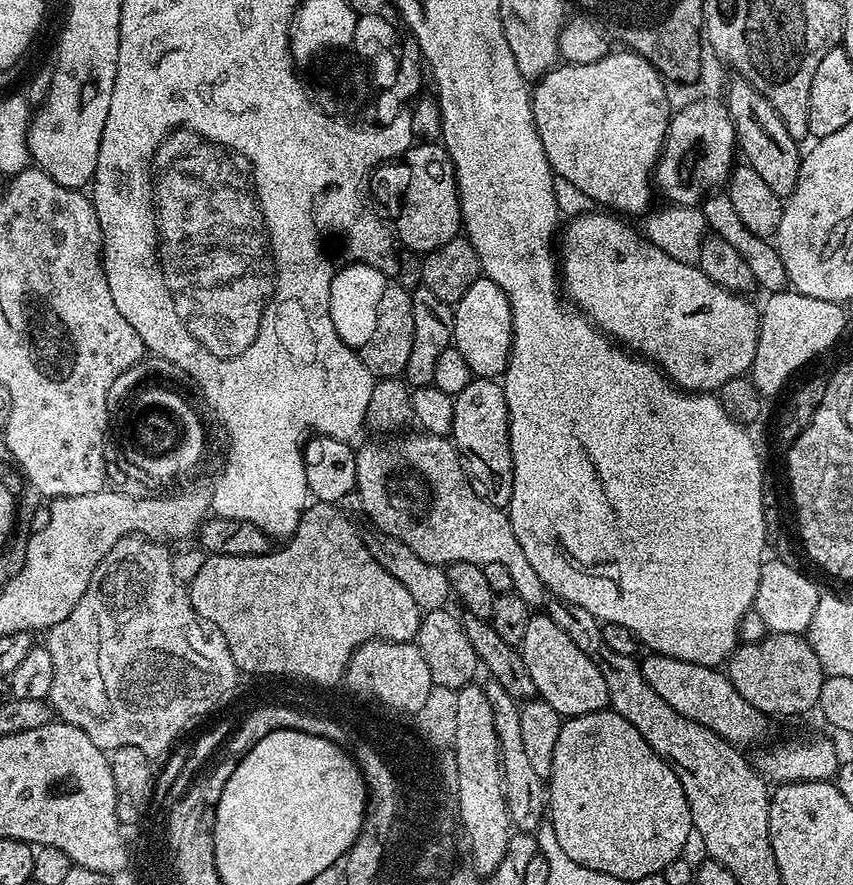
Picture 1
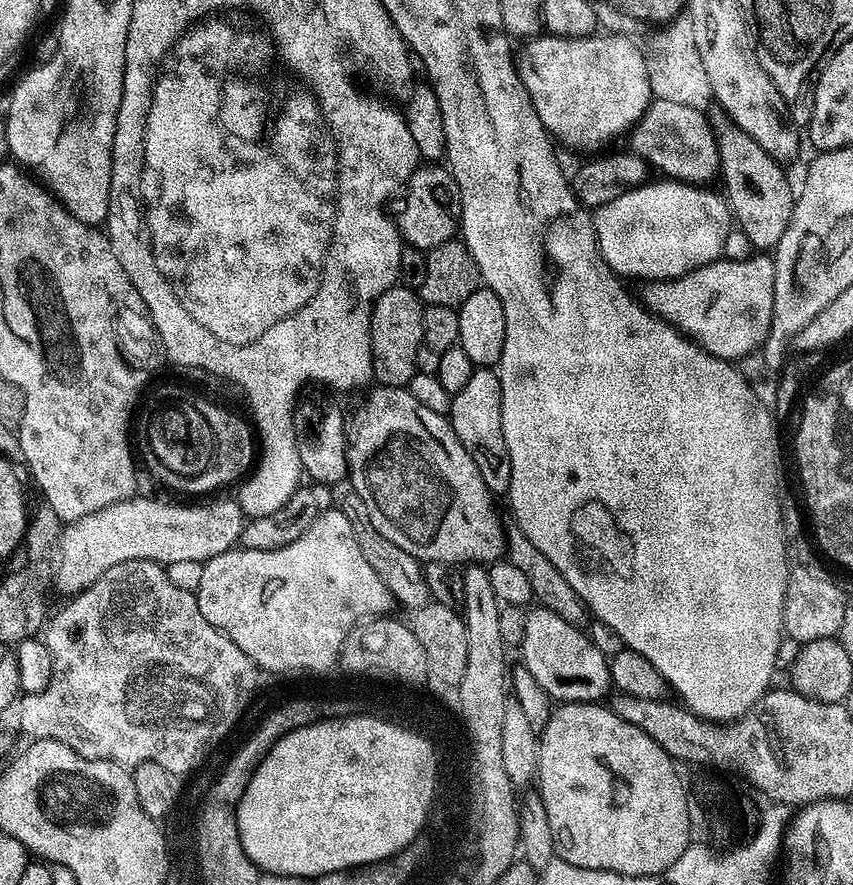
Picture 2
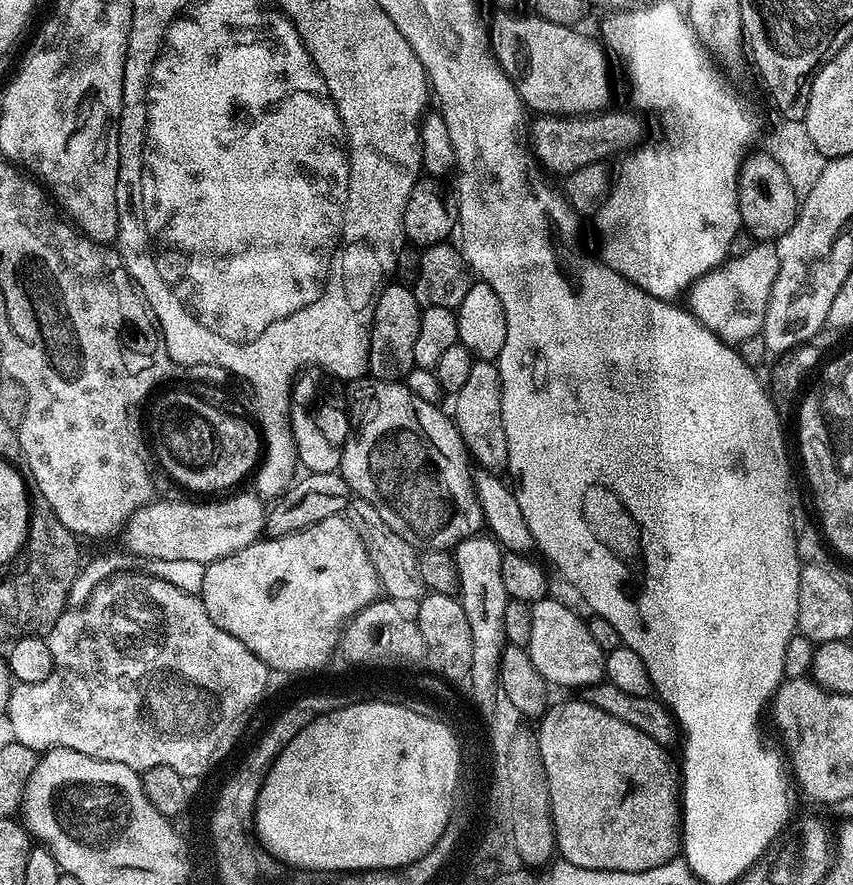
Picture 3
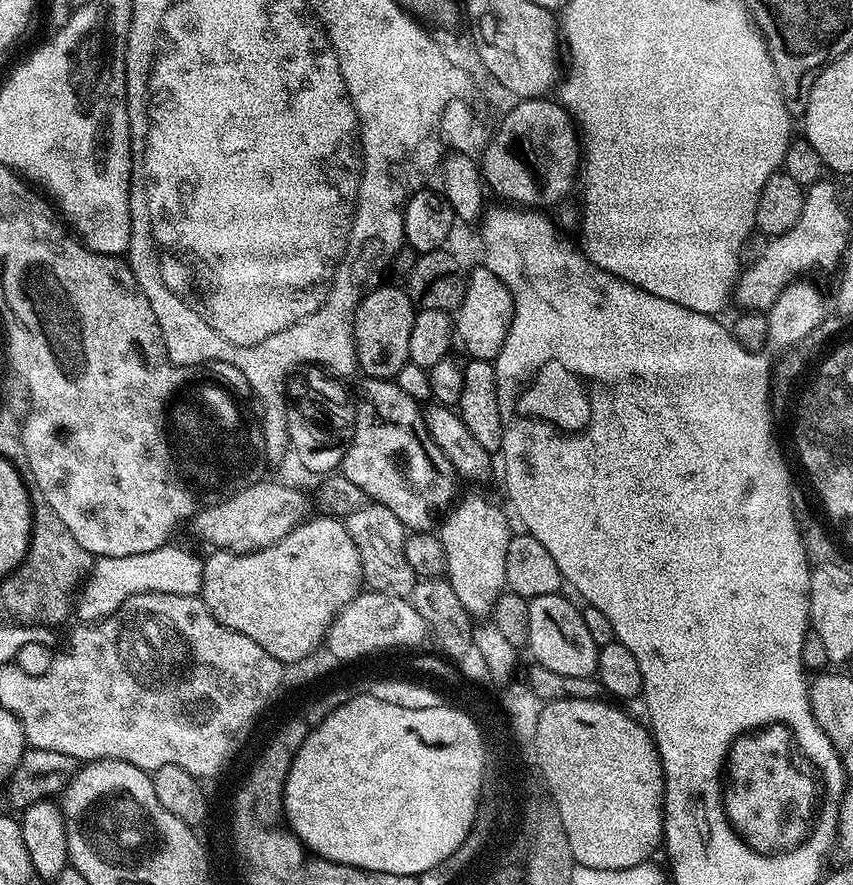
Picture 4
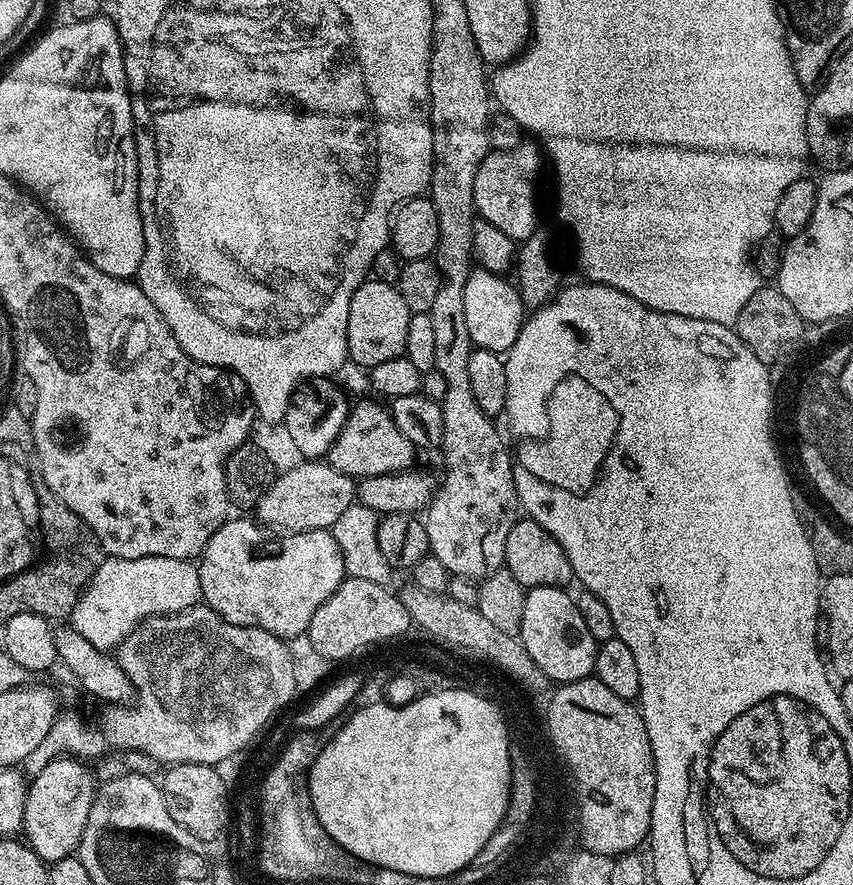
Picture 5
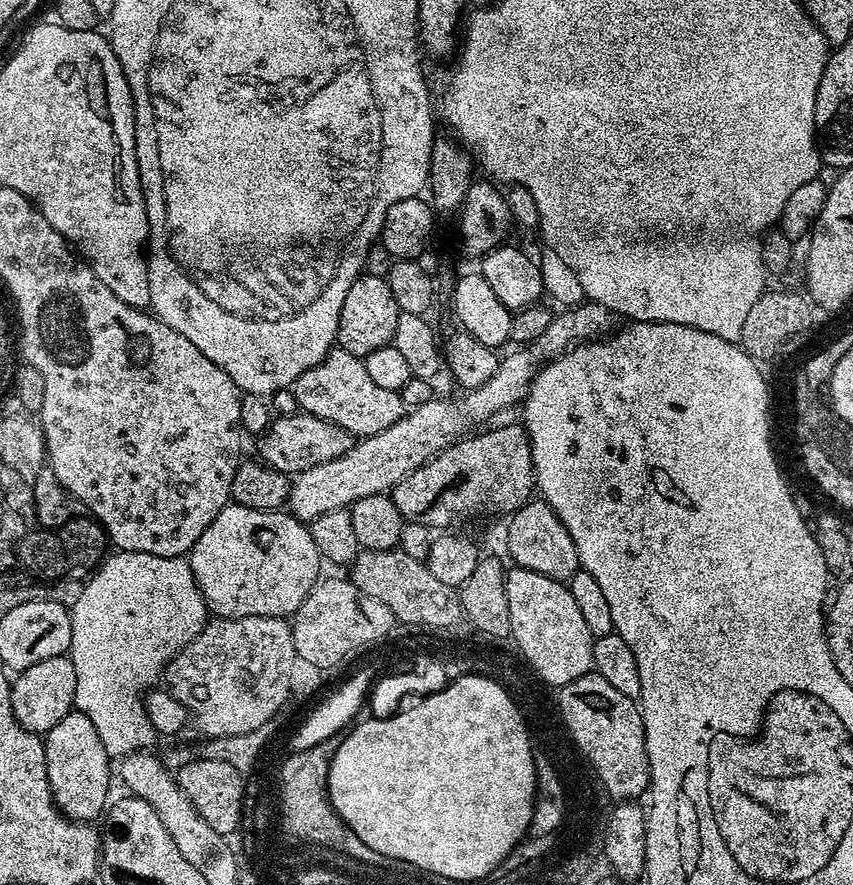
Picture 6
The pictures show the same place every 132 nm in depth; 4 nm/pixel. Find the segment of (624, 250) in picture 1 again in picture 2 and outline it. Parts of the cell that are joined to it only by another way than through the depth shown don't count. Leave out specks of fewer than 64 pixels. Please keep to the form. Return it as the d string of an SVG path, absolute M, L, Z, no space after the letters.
M753 254L747 260L715 260L693 272L649 283L647 311L671 325L702 352L737 362L768 339L774 314L775 259Z

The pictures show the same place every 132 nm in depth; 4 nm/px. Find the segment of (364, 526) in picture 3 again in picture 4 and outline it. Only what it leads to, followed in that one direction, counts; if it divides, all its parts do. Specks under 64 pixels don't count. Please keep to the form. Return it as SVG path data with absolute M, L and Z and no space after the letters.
M370 502L366 510L357 510L355 514L343 517L343 521L355 549L358 550L364 575L363 583L373 592L411 597L418 577L414 570L410 570L410 562L406 562L404 557L404 523L394 518L394 514L386 510L386 506L375 502Z

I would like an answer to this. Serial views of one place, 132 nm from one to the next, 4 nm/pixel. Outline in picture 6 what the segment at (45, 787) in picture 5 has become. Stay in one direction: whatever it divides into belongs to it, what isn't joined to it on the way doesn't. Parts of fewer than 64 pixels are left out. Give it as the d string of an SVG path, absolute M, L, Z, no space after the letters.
M73 710L46 733L43 742L48 781L56 807L70 820L95 821L95 816L100 811L103 813L109 803L108 783L112 776L114 780L114 768L108 765L111 764L110 757L106 754L106 746L102 746L102 738L98 738L98 730L94 730L94 722L90 722L86 714Z

